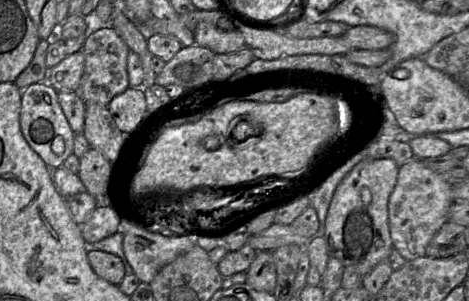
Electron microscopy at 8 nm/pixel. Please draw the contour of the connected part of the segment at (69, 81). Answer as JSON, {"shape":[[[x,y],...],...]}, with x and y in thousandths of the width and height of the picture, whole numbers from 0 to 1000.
{"shape":[[[164,169],[111,226],[100,226],[102,272],[122,302],[162,302],[179,236],[181,189]]]}

